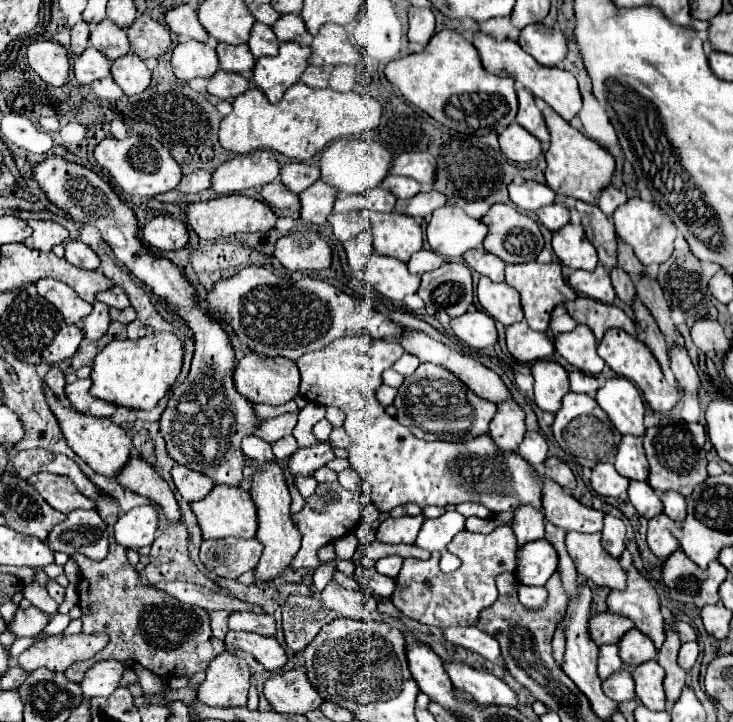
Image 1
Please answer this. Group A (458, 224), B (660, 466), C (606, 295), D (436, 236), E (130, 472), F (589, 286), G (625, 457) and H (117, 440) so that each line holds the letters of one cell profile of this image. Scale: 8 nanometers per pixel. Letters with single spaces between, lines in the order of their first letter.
A D
B
C F
E
G
H

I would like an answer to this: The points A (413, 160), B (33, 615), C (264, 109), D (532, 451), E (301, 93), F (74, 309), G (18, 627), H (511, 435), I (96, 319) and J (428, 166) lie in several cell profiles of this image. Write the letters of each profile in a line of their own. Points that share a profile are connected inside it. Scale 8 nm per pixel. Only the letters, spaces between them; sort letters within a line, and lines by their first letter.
A J
B G
C E
D
F
H
I

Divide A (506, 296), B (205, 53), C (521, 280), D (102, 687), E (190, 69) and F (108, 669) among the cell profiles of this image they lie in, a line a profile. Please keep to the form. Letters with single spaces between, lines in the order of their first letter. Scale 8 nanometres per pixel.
A
B E
C
D F

